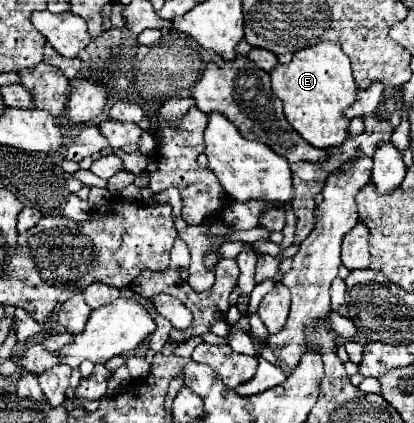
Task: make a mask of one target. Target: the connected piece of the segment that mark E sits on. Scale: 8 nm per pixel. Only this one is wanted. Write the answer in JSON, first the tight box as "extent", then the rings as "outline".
{"extent":[270,42,356,148],"outline":[[[324,42],[324,44],[314,44],[304,50],[298,50],[288,64],[276,64],[270,72],[272,76],[272,90],[274,94],[282,100],[284,104],[284,116],[290,122],[290,126],[314,148],[332,148],[340,146],[348,138],[348,118],[342,118],[342,112],[350,108],[356,100],[356,82],[352,78],[352,68],[350,68],[350,58],[342,52],[338,44]]]}

